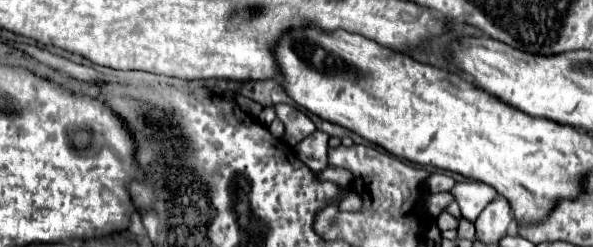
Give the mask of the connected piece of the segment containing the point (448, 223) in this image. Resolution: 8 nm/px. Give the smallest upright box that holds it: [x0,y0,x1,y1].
[437,211,459,231]

